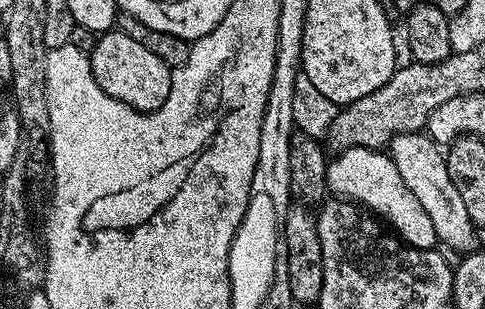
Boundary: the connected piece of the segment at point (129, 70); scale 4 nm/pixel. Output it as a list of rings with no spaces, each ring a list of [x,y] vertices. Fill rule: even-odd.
[[[114,28],[101,33],[89,57],[96,82],[117,101],[124,102],[138,112],[154,112],[167,101],[173,69],[121,29]]]

